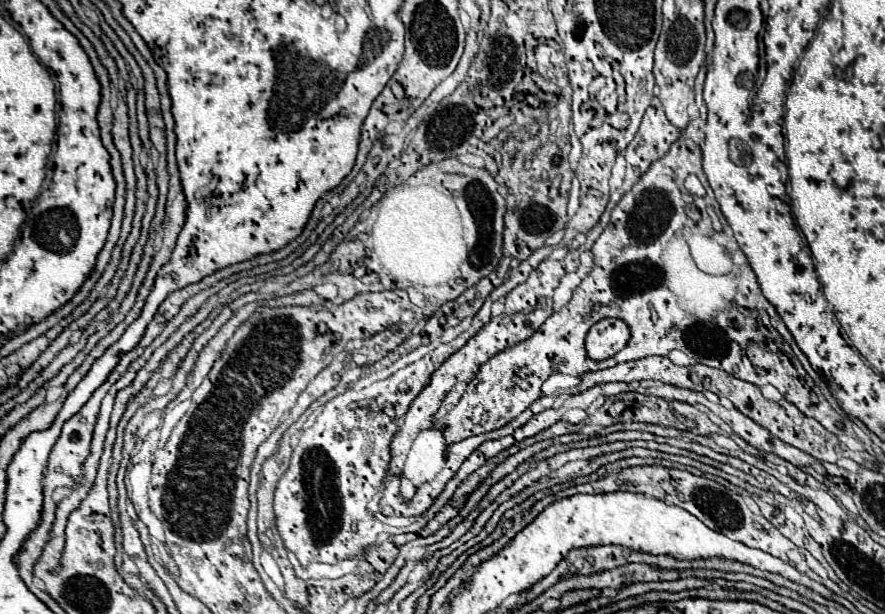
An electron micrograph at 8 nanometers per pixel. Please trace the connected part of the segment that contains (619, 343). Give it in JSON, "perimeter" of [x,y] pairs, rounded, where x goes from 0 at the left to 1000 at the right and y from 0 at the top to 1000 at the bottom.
{"perimeter":[[[680,520],[662,546],[662,559],[660,559],[662,578],[673,588],[687,585],[696,578],[696,572],[701,572],[710,559],[710,552],[712,552],[712,536],[707,533],[705,523]]]}

